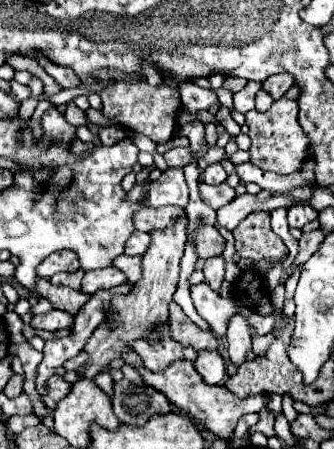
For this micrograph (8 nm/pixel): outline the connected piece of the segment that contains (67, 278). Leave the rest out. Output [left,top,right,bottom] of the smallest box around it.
[51,268,85,290]

